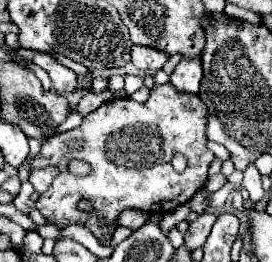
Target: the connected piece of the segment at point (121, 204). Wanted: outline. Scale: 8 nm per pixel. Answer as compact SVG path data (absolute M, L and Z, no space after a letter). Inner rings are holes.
M170 84L152 88L152 94L148 102L140 104L132 98L114 98L110 102L104 102L98 110L84 116L84 122L68 132L62 132L60 136L48 138L40 152L30 160L30 170L40 170L48 166L58 168L58 176L50 184L50 188L38 198L36 208L42 216L46 216L50 222L54 222L58 228L64 228L68 224L82 224L90 228L90 232L100 240L100 244L106 244L112 238L112 228L106 228L106 224L112 224L114 218L126 210L126 208L138 208L148 214L166 214L176 210L178 206L186 204L198 190L204 188L208 178L208 168L212 164L212 152L208 150L208 138L206 138L206 122L208 114L204 108L204 102L196 94L180 94ZM68 142L82 142L80 150L70 150ZM180 152L188 160L188 166L182 174L178 174L172 168L172 156ZM72 158L86 160L92 166L92 172L88 176L72 176L68 172L68 162ZM90 200L94 204L96 214L84 214L76 208L76 202Z

